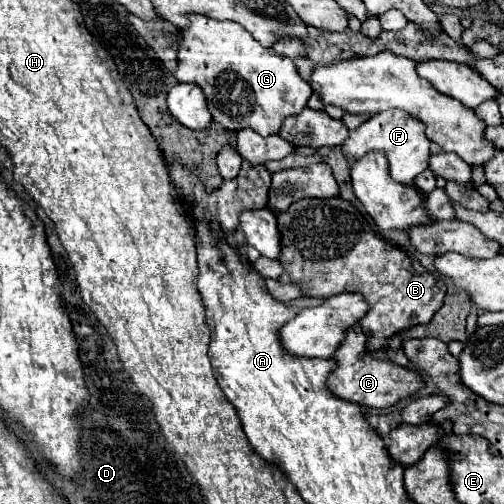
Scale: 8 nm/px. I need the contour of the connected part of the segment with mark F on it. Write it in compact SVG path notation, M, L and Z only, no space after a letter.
M390 109L382 111L368 121L364 121L358 129L350 131L348 139L340 145L342 155L348 161L358 161L358 157L364 157L370 151L382 151L390 165L390 175L398 183L412 183L416 175L420 175L424 169L428 169L428 157L430 157L430 139L424 133L424 123L410 117L406 111Z

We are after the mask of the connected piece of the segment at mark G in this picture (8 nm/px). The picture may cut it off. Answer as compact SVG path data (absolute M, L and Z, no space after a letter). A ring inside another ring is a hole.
M188 15L190 25L184 27L178 47L176 81L202 87L212 119L226 129L254 129L260 135L278 133L288 115L300 113L312 87L298 75L290 57L276 55L262 47L242 25L232 21L216 21L204 15Z

